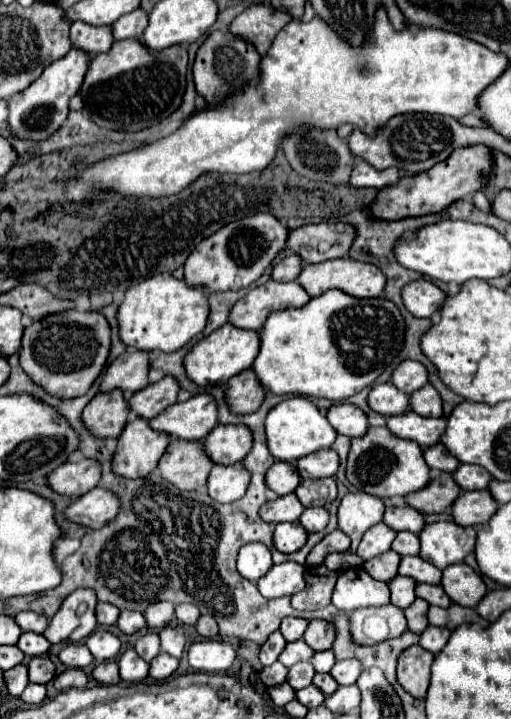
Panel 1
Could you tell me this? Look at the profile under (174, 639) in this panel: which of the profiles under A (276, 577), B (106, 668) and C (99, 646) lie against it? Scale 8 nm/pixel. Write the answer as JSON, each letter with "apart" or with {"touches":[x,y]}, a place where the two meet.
{"A":"apart","B":"apart","C":"apart"}

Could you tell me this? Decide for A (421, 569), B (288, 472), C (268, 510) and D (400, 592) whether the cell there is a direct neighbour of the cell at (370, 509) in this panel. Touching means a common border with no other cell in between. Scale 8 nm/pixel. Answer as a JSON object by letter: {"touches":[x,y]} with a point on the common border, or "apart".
{"A":"apart","B":"apart","C":"apart","D":"apart"}

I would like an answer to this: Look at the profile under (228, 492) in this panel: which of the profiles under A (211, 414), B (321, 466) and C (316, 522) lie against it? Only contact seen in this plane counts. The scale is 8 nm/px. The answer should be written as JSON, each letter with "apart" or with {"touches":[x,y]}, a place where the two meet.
{"A":"apart","B":"apart","C":"apart"}

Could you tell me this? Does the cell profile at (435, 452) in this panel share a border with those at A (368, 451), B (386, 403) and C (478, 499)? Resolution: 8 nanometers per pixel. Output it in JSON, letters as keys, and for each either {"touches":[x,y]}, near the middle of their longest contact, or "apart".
{"A":{"touches":[424,459]},"B":"apart","C":"apart"}

